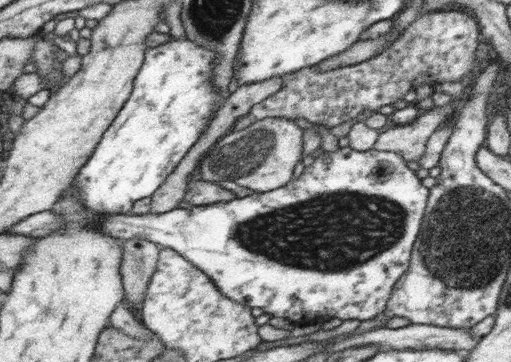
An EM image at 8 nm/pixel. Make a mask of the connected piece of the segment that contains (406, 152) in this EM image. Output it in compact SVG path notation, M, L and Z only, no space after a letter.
M450 96L450 103L442 107L426 110L406 125L388 125L384 127L374 141L372 149L397 152L407 162L415 163L422 156L427 138L446 118L452 117L454 101L458 98Z

